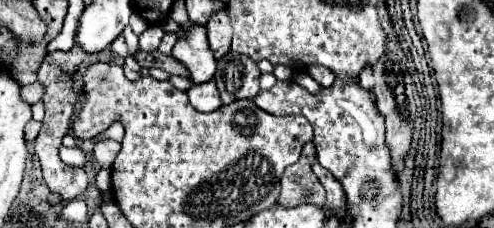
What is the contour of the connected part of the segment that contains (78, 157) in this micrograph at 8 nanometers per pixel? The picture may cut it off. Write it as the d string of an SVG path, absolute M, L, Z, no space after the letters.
M61 147L61 149L59 149L59 155L61 155L61 159L63 159L67 165L85 167L85 163L87 163L87 159L85 159L85 153L83 153L79 147L73 147L73 149Z

